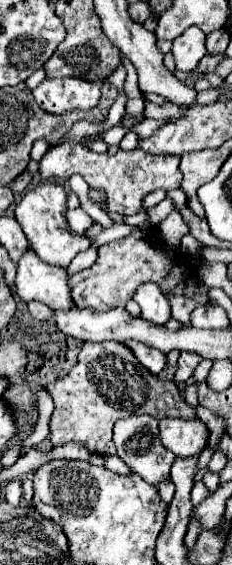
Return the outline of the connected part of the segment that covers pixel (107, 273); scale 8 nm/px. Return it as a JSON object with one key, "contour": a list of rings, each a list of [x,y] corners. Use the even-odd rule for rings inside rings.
{"contour":[[[166,197],[158,205],[146,209],[148,221],[144,225],[140,225],[134,233],[130,233],[128,237],[124,237],[120,241],[100,247],[98,259],[94,261],[94,265],[68,279],[70,295],[72,295],[74,303],[78,307],[88,307],[94,311],[110,311],[116,307],[124,307],[134,297],[136,289],[142,283],[150,281],[150,283],[156,283],[160,287],[160,291],[168,297],[170,307],[172,307],[172,317],[178,319],[182,325],[188,325],[190,313],[200,305],[208,305],[212,299],[208,297],[208,287],[204,287],[204,285],[200,285],[192,297],[186,297],[184,287],[192,279],[192,271],[190,271],[188,263],[178,255],[168,257],[160,249],[160,245],[156,243],[156,247],[154,247],[154,243],[150,239],[150,237],[154,237],[152,229],[156,229],[172,213],[172,209],[174,209],[174,201],[170,197]]]}

